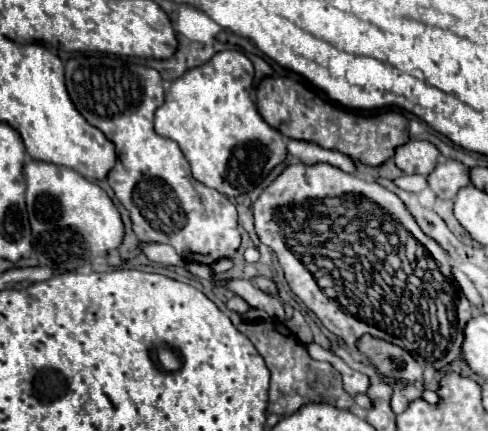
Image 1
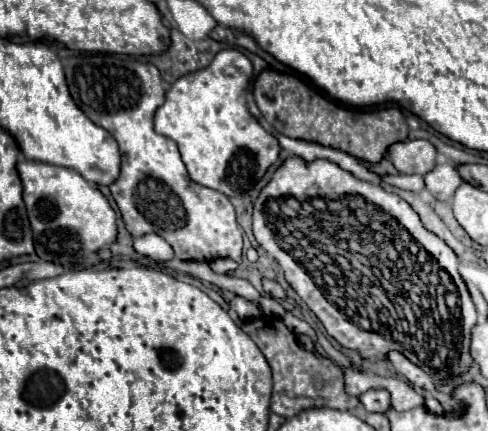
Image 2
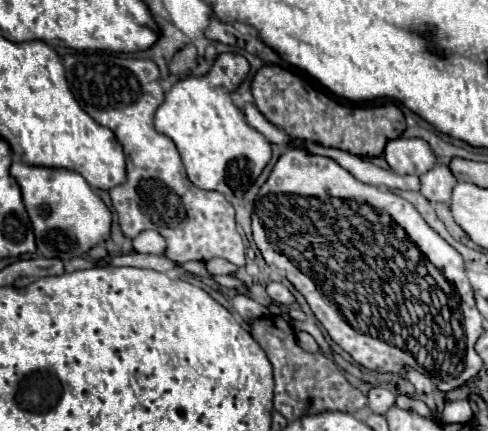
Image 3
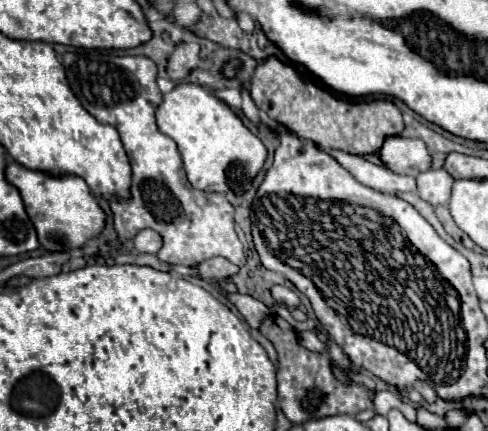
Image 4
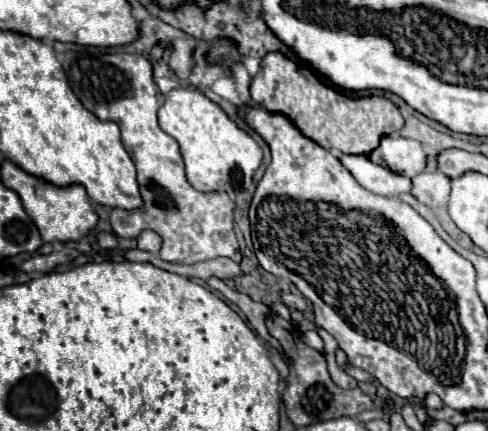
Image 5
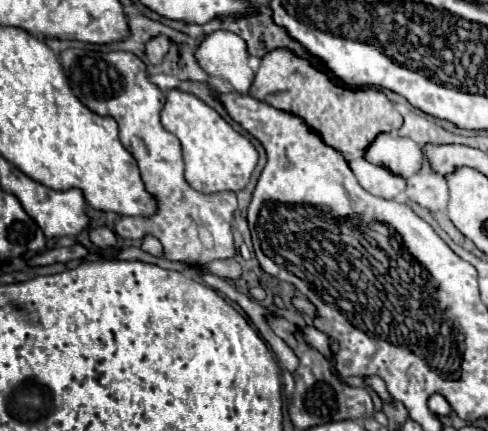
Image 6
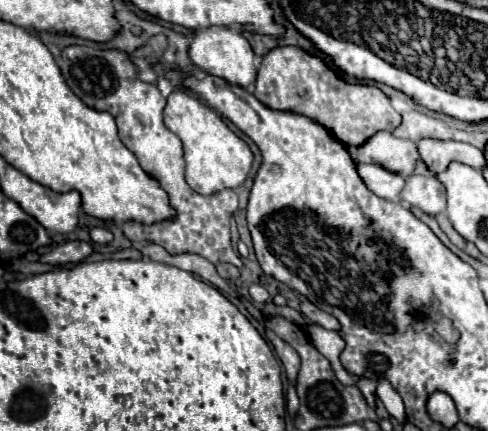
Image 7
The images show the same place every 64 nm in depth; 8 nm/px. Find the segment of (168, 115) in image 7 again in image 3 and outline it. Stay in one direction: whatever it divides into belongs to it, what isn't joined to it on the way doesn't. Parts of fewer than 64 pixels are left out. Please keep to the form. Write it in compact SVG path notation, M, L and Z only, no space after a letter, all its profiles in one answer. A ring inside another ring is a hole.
M220 54L212 70L202 76L188 76L178 80L162 106L156 110L156 130L174 140L188 180L202 190L216 190L222 194L246 192L268 164L272 150L270 142L252 126L246 124L240 108L230 100L230 92L248 74L248 62L240 54Z

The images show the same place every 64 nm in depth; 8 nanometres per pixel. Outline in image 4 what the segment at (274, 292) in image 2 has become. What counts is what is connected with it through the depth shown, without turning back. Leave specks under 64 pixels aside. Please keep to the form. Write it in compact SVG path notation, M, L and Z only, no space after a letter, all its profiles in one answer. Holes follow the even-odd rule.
M274 286L274 288L272 288L272 296L274 296L280 304L286 304L290 310L300 306L300 298L298 298L292 290L288 290L286 286Z

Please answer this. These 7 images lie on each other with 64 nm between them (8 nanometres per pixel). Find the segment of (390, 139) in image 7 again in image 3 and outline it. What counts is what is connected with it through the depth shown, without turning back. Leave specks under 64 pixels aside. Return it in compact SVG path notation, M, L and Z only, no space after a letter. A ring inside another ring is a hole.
M396 138L384 148L384 158L396 174L424 174L436 162L430 146L422 138Z

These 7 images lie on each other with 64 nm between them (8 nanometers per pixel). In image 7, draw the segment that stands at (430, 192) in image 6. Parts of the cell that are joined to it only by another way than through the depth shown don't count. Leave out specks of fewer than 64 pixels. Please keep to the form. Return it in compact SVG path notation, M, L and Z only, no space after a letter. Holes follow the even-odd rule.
M408 176L400 194L402 202L420 208L422 212L436 216L446 210L446 192L436 176Z

